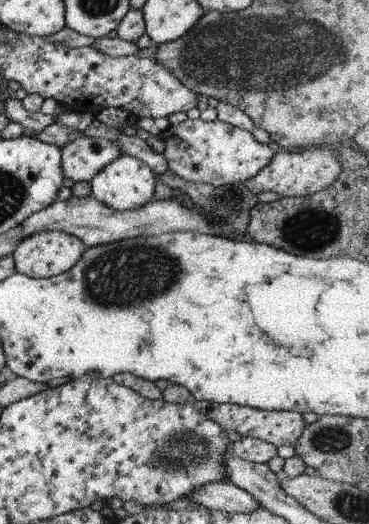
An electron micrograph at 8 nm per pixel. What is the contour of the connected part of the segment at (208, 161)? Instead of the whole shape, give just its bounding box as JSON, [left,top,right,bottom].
[159,119,276,186]

